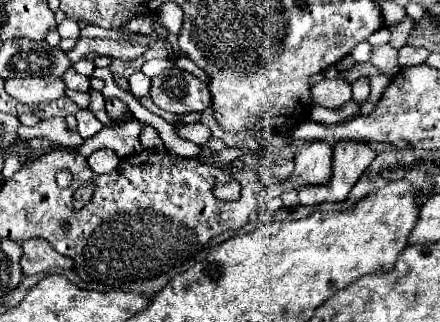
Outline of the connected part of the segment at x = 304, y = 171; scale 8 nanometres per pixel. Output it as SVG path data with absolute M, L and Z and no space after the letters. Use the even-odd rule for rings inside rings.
M318 140L306 142L294 156L294 172L288 180L280 182L280 188L272 188L274 196L284 190L298 190L310 184L328 184L332 176L332 142Z

